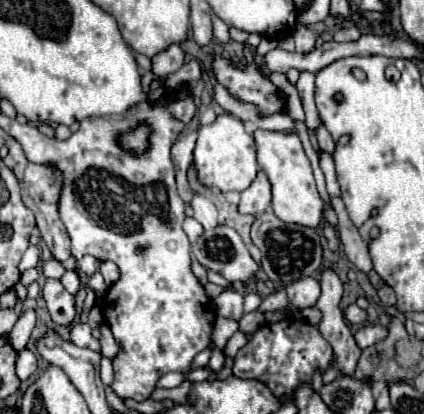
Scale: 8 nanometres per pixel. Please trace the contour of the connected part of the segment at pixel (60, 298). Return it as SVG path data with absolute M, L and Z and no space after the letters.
M47 279L45 287L43 287L43 297L47 301L47 309L49 309L53 325L71 327L71 323L75 321L75 315L77 315L75 297L65 291L61 281Z

